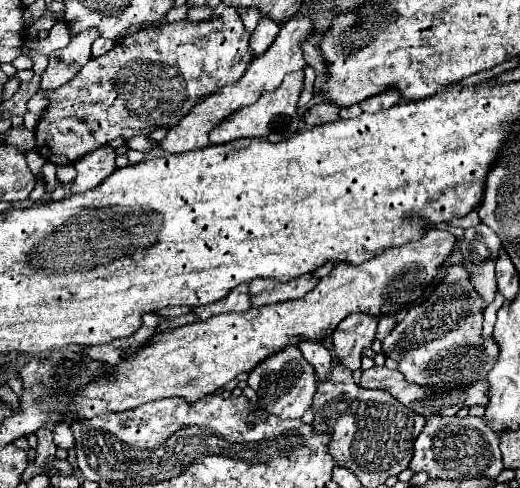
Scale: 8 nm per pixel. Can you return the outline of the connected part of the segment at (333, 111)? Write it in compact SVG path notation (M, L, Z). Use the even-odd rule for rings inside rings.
M317 103L313 107L309 107L303 115L307 125L321 125L321 123L329 123L329 121L337 121L339 119L339 107L335 103Z

